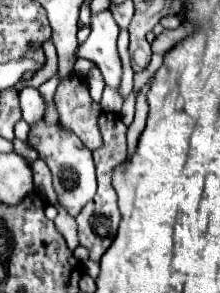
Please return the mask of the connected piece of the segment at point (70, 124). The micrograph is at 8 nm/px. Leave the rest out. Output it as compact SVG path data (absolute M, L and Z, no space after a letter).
M68 76L58 84L54 106L64 130L72 130L88 150L96 150L102 144L98 130L100 106L90 98L84 78Z

